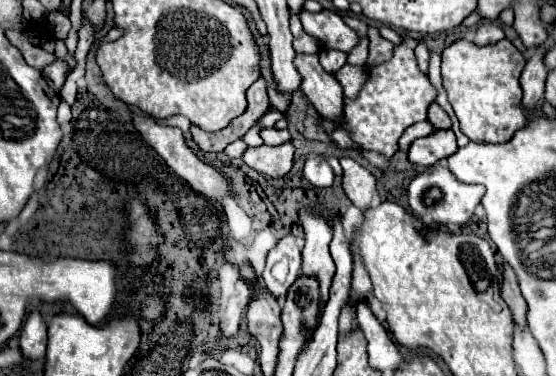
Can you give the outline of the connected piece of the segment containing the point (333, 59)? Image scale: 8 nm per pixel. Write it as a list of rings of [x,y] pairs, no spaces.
[[[320,50],[320,64],[326,72],[336,74],[346,64],[348,54],[342,54],[340,50]]]

